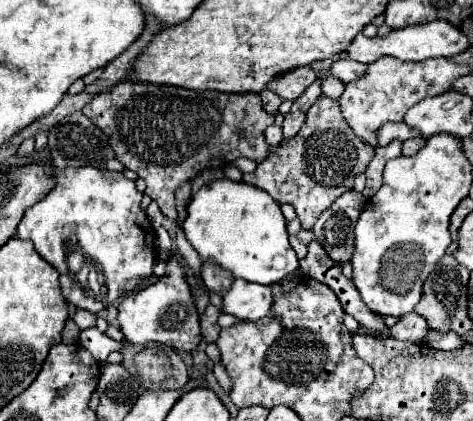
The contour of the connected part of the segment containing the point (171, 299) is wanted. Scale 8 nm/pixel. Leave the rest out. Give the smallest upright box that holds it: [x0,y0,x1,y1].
[119,252,201,352]

